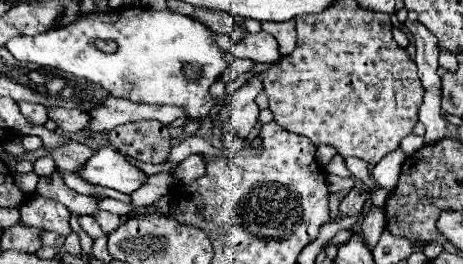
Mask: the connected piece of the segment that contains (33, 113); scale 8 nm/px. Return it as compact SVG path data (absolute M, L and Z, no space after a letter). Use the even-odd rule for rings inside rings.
M21 102L21 114L31 122L31 124L39 124L43 126L49 116L47 116L47 108L45 106L37 106L37 104L29 104L29 102Z

